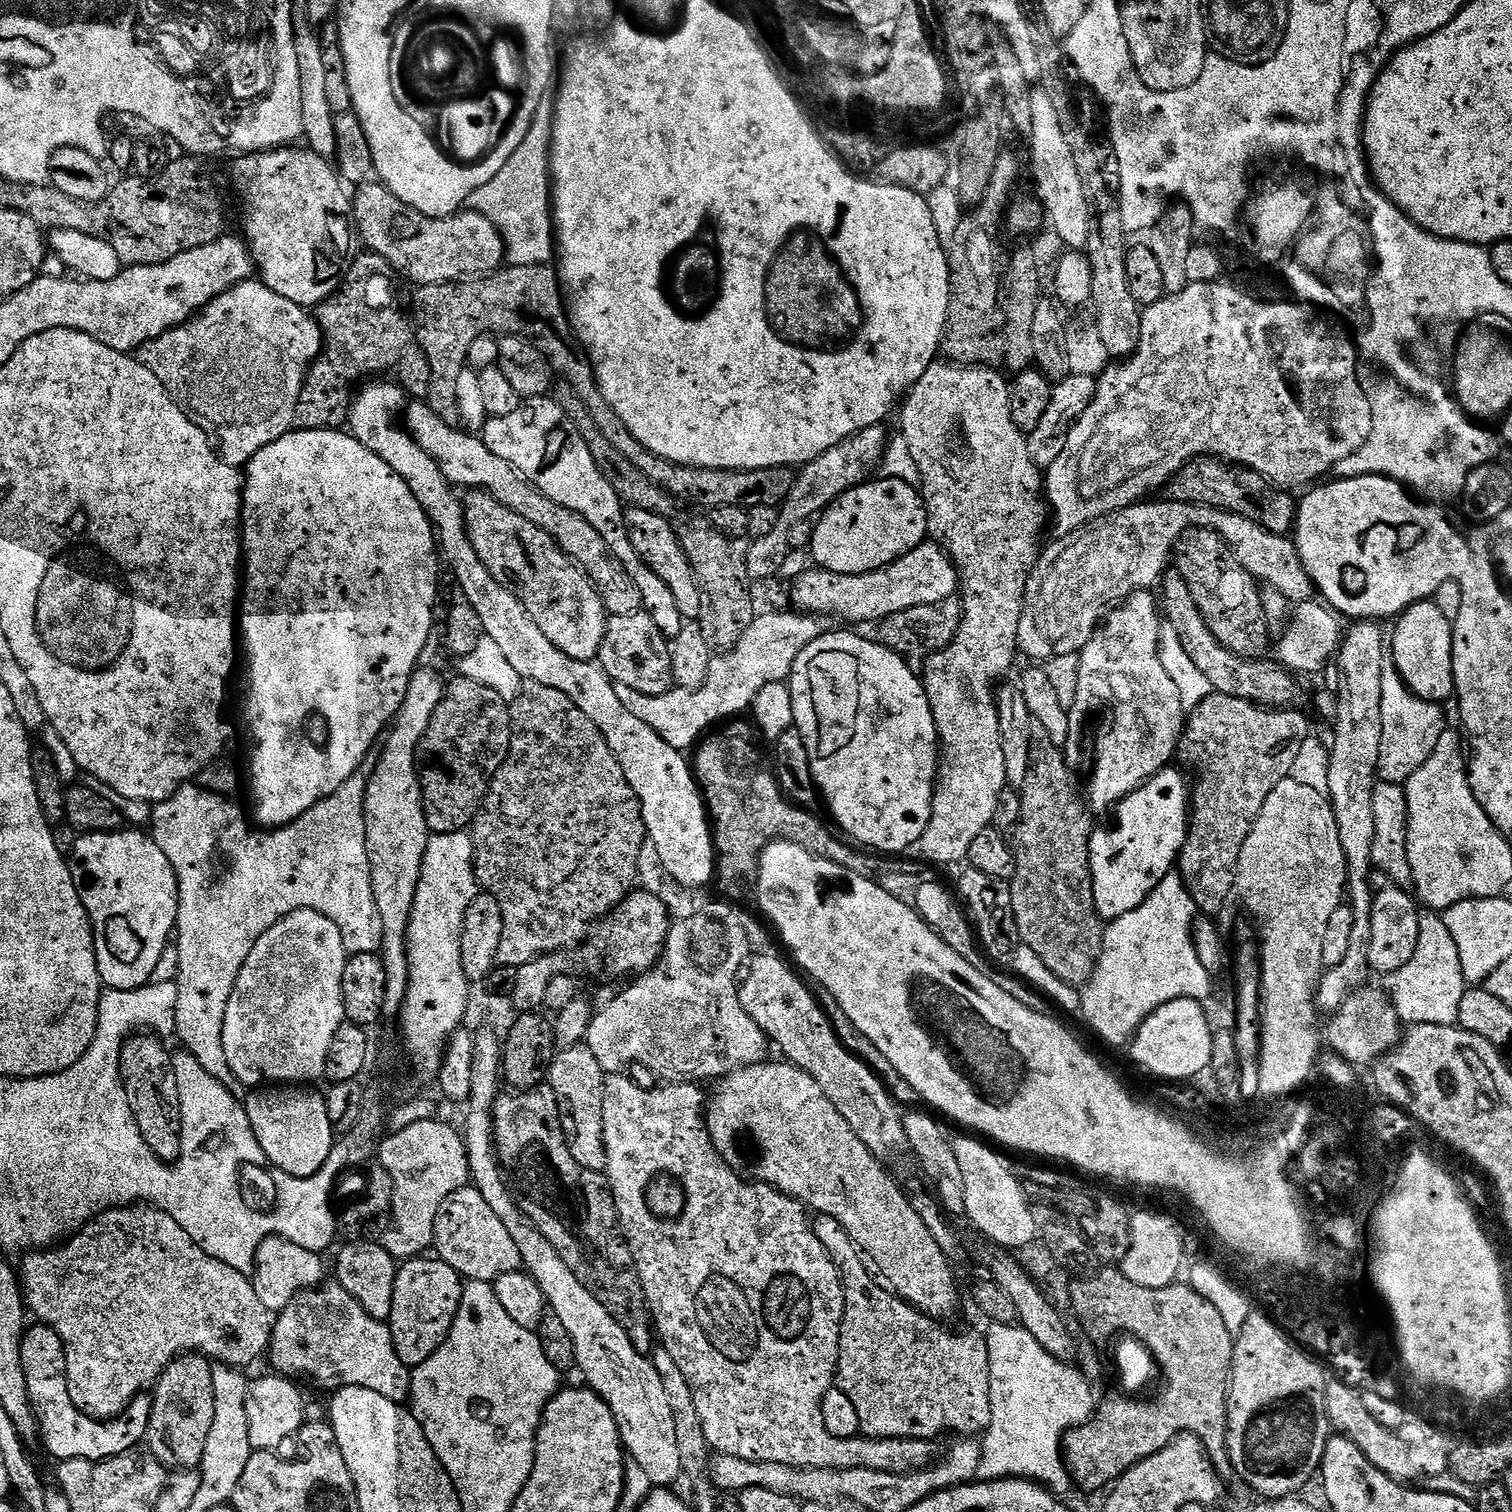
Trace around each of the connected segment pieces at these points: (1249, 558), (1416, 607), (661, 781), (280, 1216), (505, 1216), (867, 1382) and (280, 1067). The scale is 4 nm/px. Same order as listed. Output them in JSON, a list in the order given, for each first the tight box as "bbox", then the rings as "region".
[{"bbox":[1016,502,1313,662],"region":[[[1152,502],[1132,504],[1129,508],[1110,513],[1109,516],[1100,516],[1077,532],[1053,539],[1053,544],[1043,549],[1035,569],[1028,575],[1024,602],[1020,606],[1020,621],[1016,627],[1017,649],[1032,659],[1029,661],[1043,662],[1058,654],[1078,654],[1083,650],[1109,609],[1127,600],[1134,592],[1159,585],[1161,576],[1169,567],[1177,538],[1193,528],[1208,528],[1213,534],[1220,536],[1232,549],[1236,561],[1251,576],[1271,588],[1277,588],[1293,605],[1313,599],[1313,581],[1308,577],[1304,563],[1300,561],[1295,543],[1287,535],[1276,536],[1262,526],[1250,522],[1250,518],[1233,512],[1223,512],[1221,508],[1211,508],[1205,504],[1148,503]]]},{"bbox":[1390,599,1456,705],"region":[[[1425,599],[1410,605],[1404,612],[1401,612],[1395,623],[1397,623],[1396,629],[1393,630],[1392,636],[1390,632],[1390,660],[1400,677],[1406,682],[1406,686],[1415,696],[1429,700],[1431,704],[1443,705],[1444,700],[1451,701],[1456,691],[1452,673],[1453,621],[1448,620],[1446,614],[1442,614],[1442,610],[1438,610],[1438,606],[1431,599]]]},{"bbox":[347,383,718,888],"region":[[[399,383],[372,384],[361,396],[359,393],[353,399],[348,413],[347,427],[350,429],[351,435],[355,436],[358,442],[362,442],[362,446],[366,446],[366,450],[378,454],[378,458],[382,458],[382,462],[389,464],[404,479],[406,486],[410,486],[410,490],[416,496],[416,501],[424,507],[424,512],[434,525],[438,548],[443,559],[446,564],[446,559],[448,559],[449,566],[456,571],[454,573],[456,583],[462,586],[466,598],[470,598],[470,606],[474,606],[474,610],[478,610],[478,618],[482,618],[485,637],[498,642],[498,647],[502,649],[502,654],[506,654],[510,666],[514,666],[514,670],[518,670],[521,681],[562,690],[566,694],[566,698],[570,698],[570,702],[574,702],[574,706],[578,706],[578,710],[582,710],[582,714],[586,714],[586,718],[590,718],[590,722],[594,722],[594,726],[598,726],[602,738],[606,738],[606,746],[610,746],[614,758],[618,758],[618,766],[622,766],[622,774],[626,774],[626,782],[630,782],[630,786],[638,798],[647,839],[650,841],[651,847],[652,844],[656,847],[656,856],[660,859],[661,866],[668,871],[669,878],[677,880],[684,888],[700,888],[703,884],[710,883],[718,872],[716,846],[712,839],[708,810],[704,798],[700,794],[700,786],[696,782],[693,769],[690,767],[689,761],[688,764],[684,761],[685,753],[681,749],[667,744],[662,737],[654,734],[654,730],[650,730],[650,726],[646,726],[646,722],[642,722],[642,718],[634,718],[634,714],[630,714],[630,710],[626,710],[622,706],[616,685],[605,674],[599,663],[591,660],[575,660],[562,654],[562,650],[558,650],[558,646],[554,646],[554,642],[550,642],[550,638],[546,638],[546,634],[542,634],[542,630],[536,624],[536,619],[528,613],[526,606],[522,606],[522,602],[514,593],[500,585],[497,580],[493,580],[490,570],[486,570],[482,558],[478,558],[470,540],[470,534],[466,530],[464,502],[458,495],[457,489],[444,477],[440,463],[430,454],[426,454],[426,450],[422,450],[422,446],[418,446],[418,442],[412,437],[411,432],[403,427],[396,428],[396,415],[399,412],[401,415],[405,408],[406,393]]]},{"bbox":[268,1138,364,1254],"region":[[[340,1138],[332,1145],[330,1158],[318,1170],[306,1180],[297,1180],[285,1172],[272,1172],[274,1186],[278,1186],[278,1202],[276,1207],[268,1213],[268,1225],[273,1234],[281,1236],[283,1240],[294,1242],[294,1246],[302,1246],[302,1250],[310,1250],[317,1254],[337,1243],[338,1240],[338,1216],[332,1213],[332,1187],[340,1176],[340,1171],[348,1163],[356,1164],[364,1156],[364,1148],[356,1144],[348,1148],[347,1139]]]},{"bbox":[462,1030,682,1488],"region":[[[484,1030],[480,1033],[477,1033],[474,1038],[471,1093],[466,1101],[468,1110],[464,1128],[462,1127],[464,1145],[468,1151],[468,1174],[471,1183],[480,1191],[482,1198],[486,1198],[490,1210],[494,1210],[494,1214],[502,1218],[502,1226],[506,1226],[510,1238],[514,1238],[514,1246],[518,1246],[521,1265],[528,1275],[534,1278],[534,1282],[538,1282],[545,1301],[550,1305],[550,1311],[558,1314],[558,1318],[562,1318],[562,1323],[566,1325],[566,1330],[570,1330],[570,1338],[574,1338],[576,1368],[584,1371],[584,1376],[588,1379],[585,1380],[587,1387],[600,1395],[610,1406],[620,1431],[620,1442],[624,1445],[625,1453],[630,1457],[631,1463],[642,1466],[643,1472],[650,1477],[653,1486],[668,1488],[676,1479],[681,1479],[682,1462],[678,1458],[678,1441],[674,1435],[674,1413],[670,1411],[670,1401],[666,1399],[666,1390],[662,1390],[662,1378],[658,1378],[658,1370],[654,1370],[651,1359],[645,1353],[634,1350],[626,1330],[622,1330],[622,1326],[618,1326],[618,1322],[606,1310],[606,1306],[602,1306],[602,1302],[598,1302],[598,1298],[594,1298],[594,1294],[590,1294],[590,1290],[586,1290],[586,1286],[578,1282],[570,1266],[562,1262],[558,1250],[550,1246],[546,1237],[524,1217],[524,1212],[516,1204],[513,1189],[502,1175],[493,1130],[493,1106],[500,1095],[498,1084],[500,1086],[503,1045],[501,1039],[493,1031]]]},{"bbox":[811,1215,990,1440],"region":[[[817,1215],[811,1221],[812,1233],[822,1242],[822,1246],[828,1251],[828,1257],[836,1264],[840,1271],[844,1285],[844,1321],[840,1327],[840,1357],[836,1363],[835,1383],[850,1398],[852,1403],[852,1414],[858,1428],[861,1428],[865,1437],[874,1440],[889,1440],[899,1436],[913,1436],[919,1440],[932,1440],[940,1431],[960,1432],[956,1434],[980,1434],[985,1431],[990,1422],[990,1362],[988,1361],[988,1341],[983,1335],[976,1332],[951,1332],[948,1326],[941,1321],[933,1320],[932,1317],[924,1315],[917,1308],[900,1299],[895,1292],[889,1290],[873,1273],[866,1263],[865,1257],[861,1255],[852,1239],[842,1230],[842,1226],[834,1218]]]},{"bbox":[222,908,349,1086],"region":[[[309,908],[294,910],[282,918],[250,950],[238,982],[234,982],[234,994],[226,1006],[226,1022],[222,1022],[222,1050],[226,1050],[226,1062],[234,1070],[237,1081],[249,1086],[264,1086],[275,1082],[280,1086],[304,1086],[308,1080],[325,1079],[326,1058],[330,1054],[330,1042],[338,1034],[338,1026],[346,1023],[342,1002],[342,970],[349,952],[344,948],[338,926],[322,914]]]}]

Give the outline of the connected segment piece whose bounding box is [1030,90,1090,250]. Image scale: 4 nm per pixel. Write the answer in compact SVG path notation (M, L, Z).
M1042 90L1033 91L1030 107L1034 117L1030 137L1032 176L1036 179L1036 192L1040 195L1043 215L1048 224L1052 223L1052 228L1056 231L1057 238L1065 244L1065 249L1087 249L1090 214L1086 206L1086 194L1082 194L1082 181L1078 179L1078 170L1074 167L1074 154L1062 134L1062 125L1058 123L1058 114L1050 102L1050 94Z

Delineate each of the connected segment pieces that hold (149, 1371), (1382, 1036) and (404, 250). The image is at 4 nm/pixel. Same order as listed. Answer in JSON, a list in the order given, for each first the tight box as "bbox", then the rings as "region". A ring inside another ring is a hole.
[{"bbox":[22,1202,274,1420],"region":[[[143,1202],[122,1208],[112,1208],[96,1217],[95,1220],[89,1220],[83,1228],[69,1235],[59,1246],[29,1251],[23,1260],[22,1295],[27,1311],[31,1315],[33,1312],[39,1323],[48,1325],[60,1335],[60,1340],[64,1344],[70,1398],[78,1411],[84,1412],[94,1420],[112,1420],[123,1414],[131,1400],[145,1390],[151,1389],[170,1366],[170,1362],[174,1362],[182,1354],[199,1354],[207,1356],[209,1361],[231,1364],[233,1368],[243,1369],[244,1364],[254,1363],[263,1352],[265,1355],[269,1351],[274,1316],[266,1310],[266,1306],[262,1306],[262,1298],[258,1298],[258,1290],[254,1290],[251,1279],[235,1263],[207,1256],[196,1245],[194,1238],[186,1234],[183,1223],[170,1218],[170,1214],[166,1214],[161,1208],[151,1207]]]},{"bbox":[1324,988,1402,1066],"region":[[[1359,988],[1350,993],[1341,1007],[1329,1017],[1331,1018],[1324,1038],[1328,1047],[1335,1055],[1344,1058],[1353,1066],[1370,1066],[1393,1047],[1402,1035],[1402,1021],[1389,997],[1383,991]]]},{"bbox":[352,184,505,285],"region":[[[361,184],[355,189],[352,209],[355,212],[356,227],[359,239],[364,239],[364,244],[369,253],[375,254],[383,260],[385,265],[397,268],[404,276],[413,280],[413,285],[426,284],[455,284],[458,280],[471,280],[491,276],[505,263],[504,239],[500,236],[499,229],[481,213],[469,210],[455,212],[452,216],[434,218],[406,206],[399,198],[385,188],[383,184]]]}]

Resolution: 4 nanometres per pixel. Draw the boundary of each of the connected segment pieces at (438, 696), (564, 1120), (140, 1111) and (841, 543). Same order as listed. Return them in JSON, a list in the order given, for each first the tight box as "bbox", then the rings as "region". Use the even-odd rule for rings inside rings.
[{"bbox":[364,667,446,1009],"region":[[[417,667],[412,675],[400,712],[383,741],[380,760],[364,799],[366,850],[370,858],[374,902],[378,902],[378,915],[382,918],[382,946],[378,955],[386,970],[384,1002],[389,1009],[399,1009],[403,1005],[408,989],[408,927],[430,835],[416,771],[416,747],[426,734],[426,726],[430,726],[430,718],[434,718],[434,710],[438,710],[438,702],[442,702],[446,687],[445,677],[440,677],[432,668],[424,667]]]},{"bbox":[546,1042,608,1174],"region":[[[584,1042],[559,1049],[548,1068],[546,1079],[546,1083],[554,1090],[554,1098],[558,1098],[560,1125],[564,1131],[566,1146],[570,1146],[570,1154],[574,1154],[574,1162],[578,1162],[578,1166],[586,1166],[586,1170],[601,1174],[608,1171],[602,1126],[605,1079],[606,1073],[598,1058],[594,1058],[594,1050],[590,1050]]]},{"bbox":[120,1034,182,1162],"region":[[[136,1034],[124,1041],[124,1049],[120,1052],[120,1077],[124,1079],[124,1089],[130,1102],[130,1110],[134,1114],[134,1122],[150,1150],[156,1157],[165,1162],[175,1162],[182,1155],[180,1131],[182,1130],[182,1110],[180,1095],[174,1067],[174,1056],[156,1034]]]},{"bbox":[810,478,928,576],"region":[[[876,478],[844,492],[830,507],[824,509],[814,525],[810,553],[820,563],[817,565],[825,572],[837,572],[840,576],[861,576],[892,564],[899,556],[925,543],[928,512],[924,508],[921,493],[913,485],[901,480]]]}]

